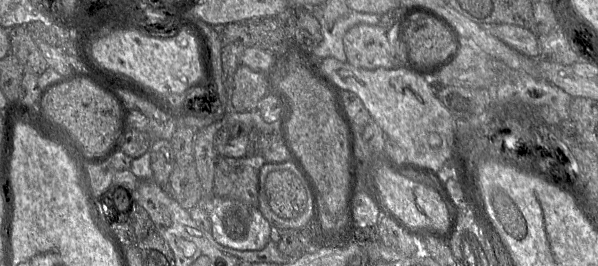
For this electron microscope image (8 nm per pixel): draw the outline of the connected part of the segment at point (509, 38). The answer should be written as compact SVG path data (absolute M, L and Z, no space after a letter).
M511 24L481 26L519 53L534 59L541 58L538 36L533 31Z

